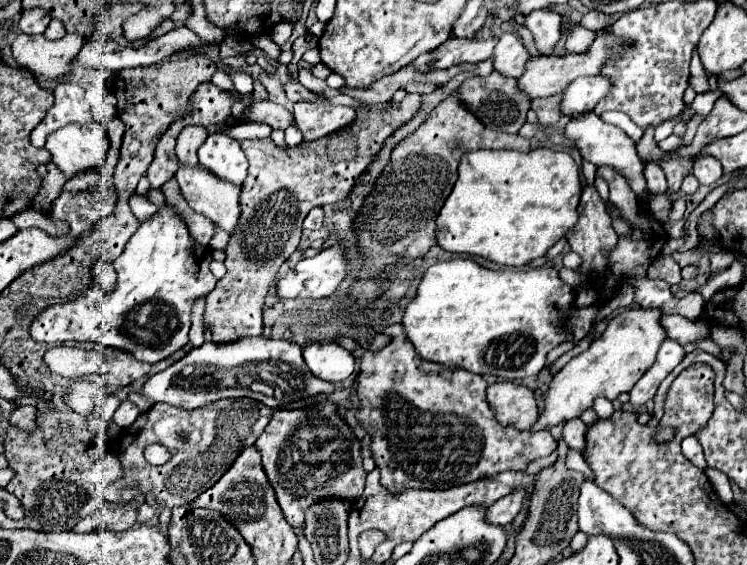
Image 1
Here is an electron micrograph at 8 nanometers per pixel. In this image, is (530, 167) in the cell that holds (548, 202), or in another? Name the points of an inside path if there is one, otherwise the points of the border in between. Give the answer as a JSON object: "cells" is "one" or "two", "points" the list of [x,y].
{"cells":"one","points":[[542,183]]}

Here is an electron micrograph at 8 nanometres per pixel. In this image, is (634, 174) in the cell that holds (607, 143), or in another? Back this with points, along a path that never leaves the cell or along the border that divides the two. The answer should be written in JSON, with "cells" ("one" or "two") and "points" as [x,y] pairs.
{"cells":"one","points":[[622,158]]}

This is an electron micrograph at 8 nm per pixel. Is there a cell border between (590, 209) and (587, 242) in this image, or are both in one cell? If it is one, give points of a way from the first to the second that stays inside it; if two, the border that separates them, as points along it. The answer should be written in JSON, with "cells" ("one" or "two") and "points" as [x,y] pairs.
{"cells":"one","points":[[589,241]]}

